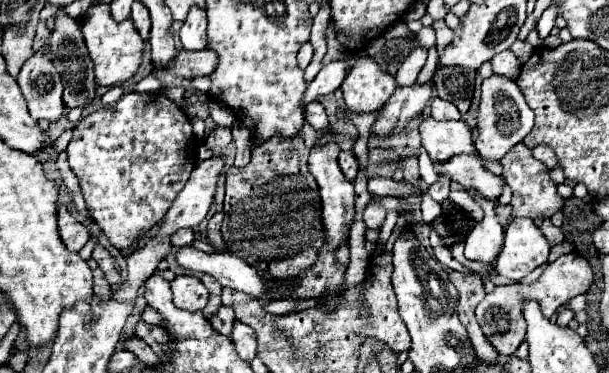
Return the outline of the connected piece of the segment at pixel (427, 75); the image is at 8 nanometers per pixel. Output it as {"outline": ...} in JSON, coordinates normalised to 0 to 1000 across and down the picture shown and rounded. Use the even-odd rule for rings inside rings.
{"outline":[[[713,121],[703,134],[703,155],[696,182],[690,190],[690,198],[686,201],[686,209],[683,214],[685,225],[696,225],[696,220],[701,220],[711,206],[718,180],[718,166],[719,166],[718,126],[716,121]]]}

